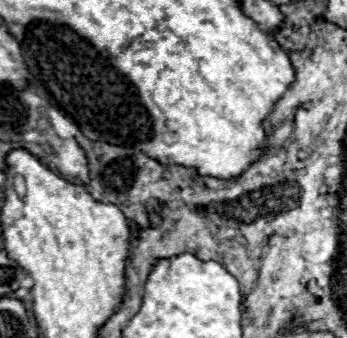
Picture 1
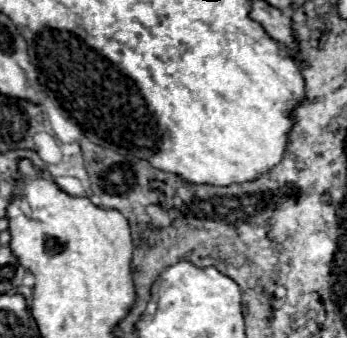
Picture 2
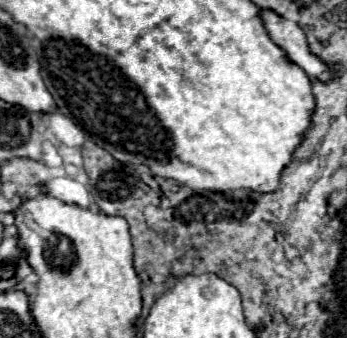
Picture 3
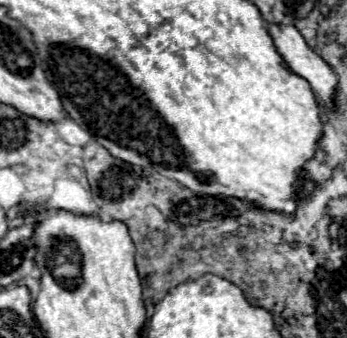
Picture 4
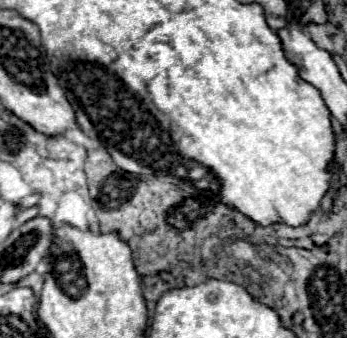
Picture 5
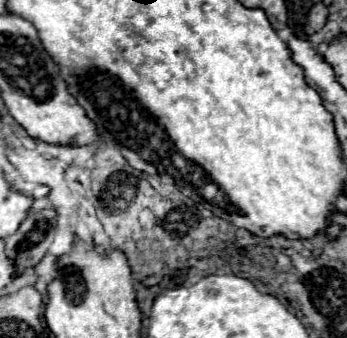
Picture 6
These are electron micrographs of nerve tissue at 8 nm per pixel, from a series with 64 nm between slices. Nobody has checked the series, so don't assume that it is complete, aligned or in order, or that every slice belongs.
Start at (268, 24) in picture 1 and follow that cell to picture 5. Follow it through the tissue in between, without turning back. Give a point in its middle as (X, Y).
(319, 68)

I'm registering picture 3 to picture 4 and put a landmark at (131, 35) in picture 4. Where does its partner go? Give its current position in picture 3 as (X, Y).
(128, 35)

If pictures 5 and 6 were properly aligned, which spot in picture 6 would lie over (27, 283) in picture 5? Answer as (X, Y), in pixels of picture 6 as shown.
(29, 283)

